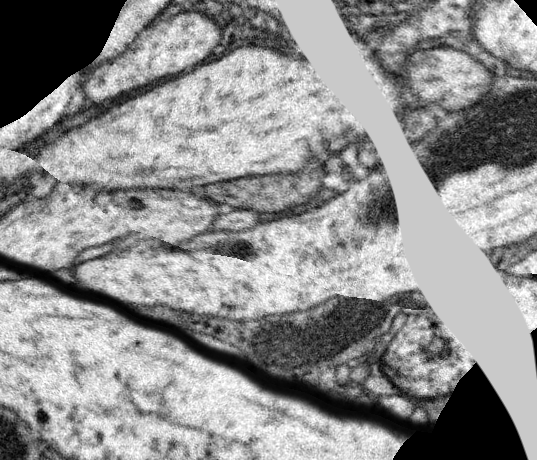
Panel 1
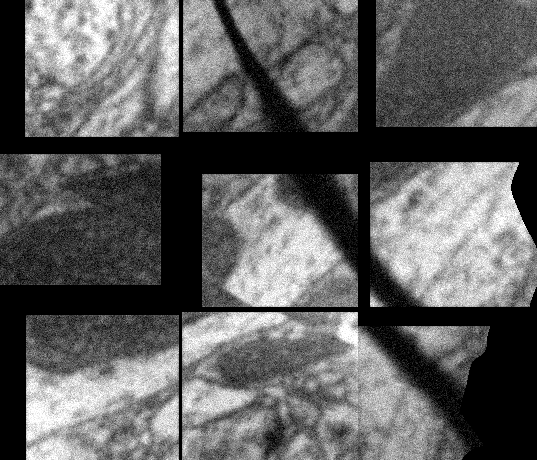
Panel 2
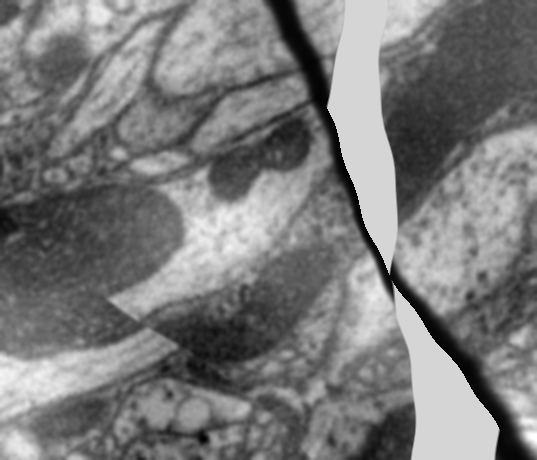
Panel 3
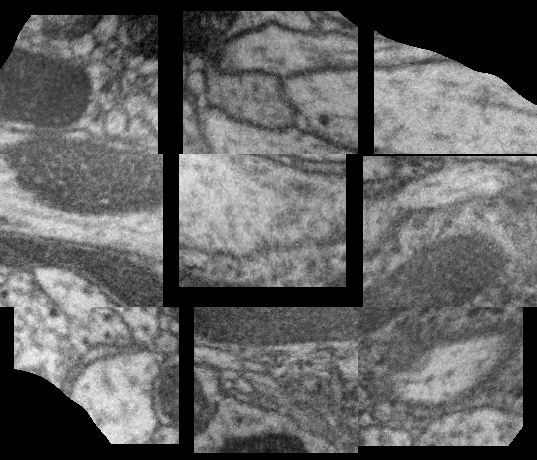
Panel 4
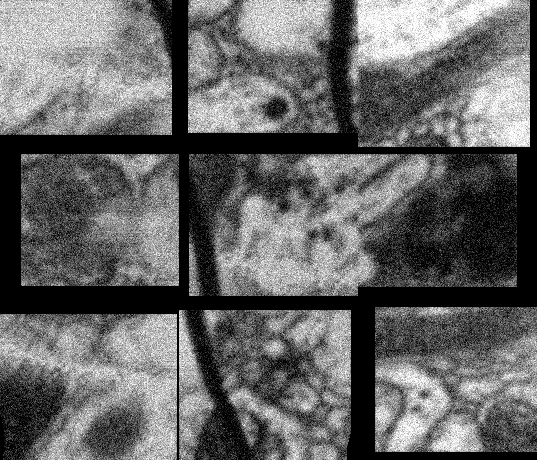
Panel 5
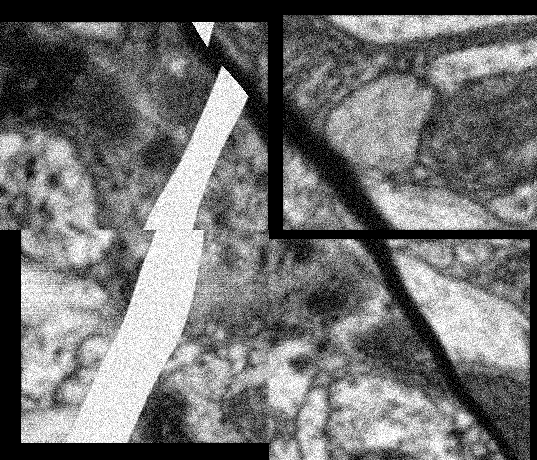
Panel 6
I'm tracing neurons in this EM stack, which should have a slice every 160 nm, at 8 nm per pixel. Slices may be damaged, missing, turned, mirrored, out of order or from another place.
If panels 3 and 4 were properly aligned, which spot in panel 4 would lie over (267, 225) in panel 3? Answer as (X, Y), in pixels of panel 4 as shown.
(269, 257)

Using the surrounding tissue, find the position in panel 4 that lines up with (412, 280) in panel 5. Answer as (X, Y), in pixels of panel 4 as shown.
(510, 270)

